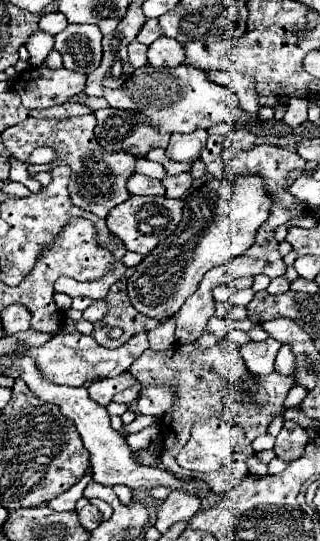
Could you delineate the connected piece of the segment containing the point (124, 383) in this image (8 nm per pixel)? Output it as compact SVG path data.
M125 372L125 374L117 376L117 378L97 380L97 382L93 382L93 384L89 386L89 396L91 396L91 400L95 400L97 404L107 406L117 392L123 392L125 388L133 386L135 382L137 382L137 380L135 380L129 372Z

